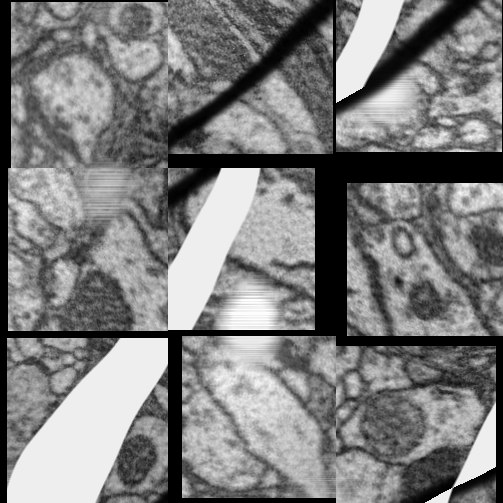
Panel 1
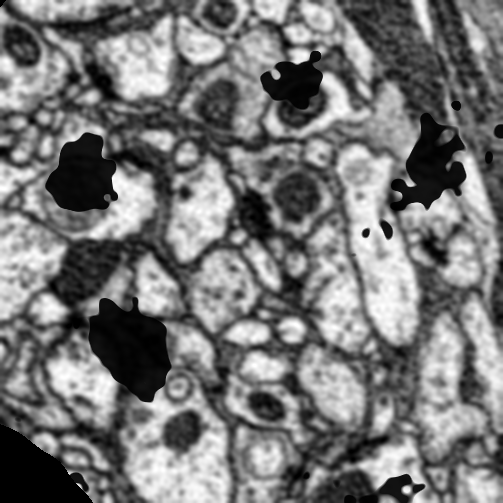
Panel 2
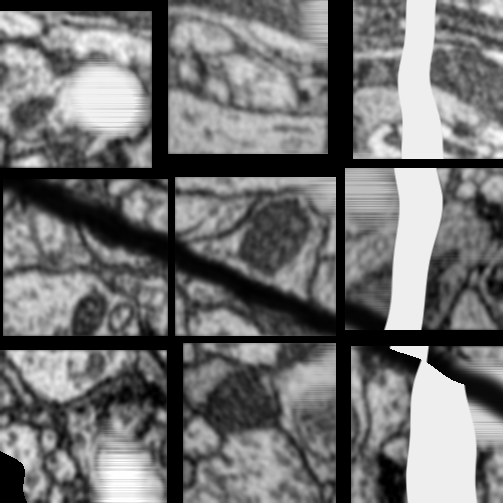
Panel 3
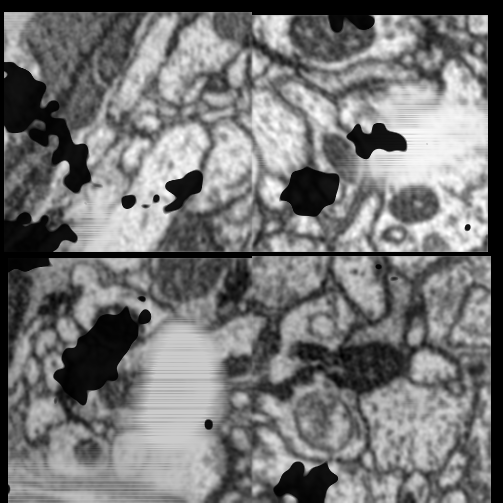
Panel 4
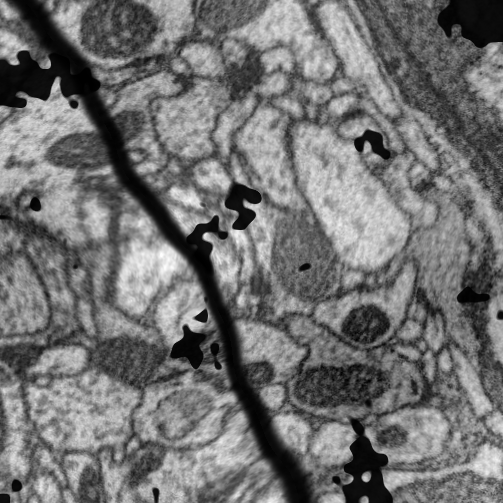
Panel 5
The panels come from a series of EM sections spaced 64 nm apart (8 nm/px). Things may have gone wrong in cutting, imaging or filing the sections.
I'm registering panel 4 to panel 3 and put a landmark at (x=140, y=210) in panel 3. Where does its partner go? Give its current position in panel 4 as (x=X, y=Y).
(x=246, y=138)

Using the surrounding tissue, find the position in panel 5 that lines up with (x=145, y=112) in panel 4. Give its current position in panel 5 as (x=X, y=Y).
(x=350, y=96)

